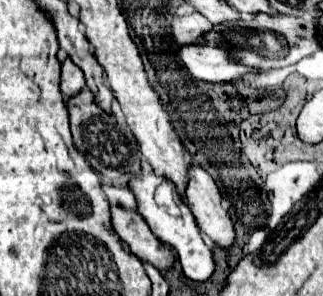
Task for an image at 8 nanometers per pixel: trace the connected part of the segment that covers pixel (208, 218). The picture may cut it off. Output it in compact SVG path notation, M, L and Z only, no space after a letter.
M196 164L188 166L188 186L184 198L198 222L198 228L204 230L214 244L230 248L234 242L234 228L228 212L220 204L220 190L204 168Z

